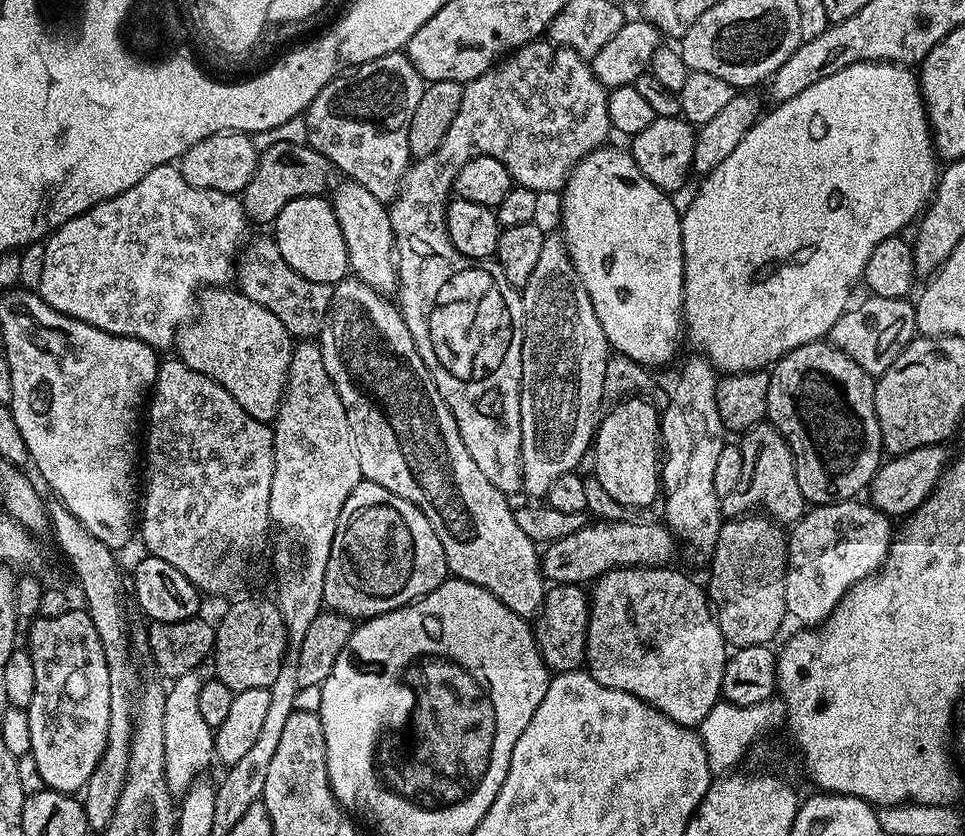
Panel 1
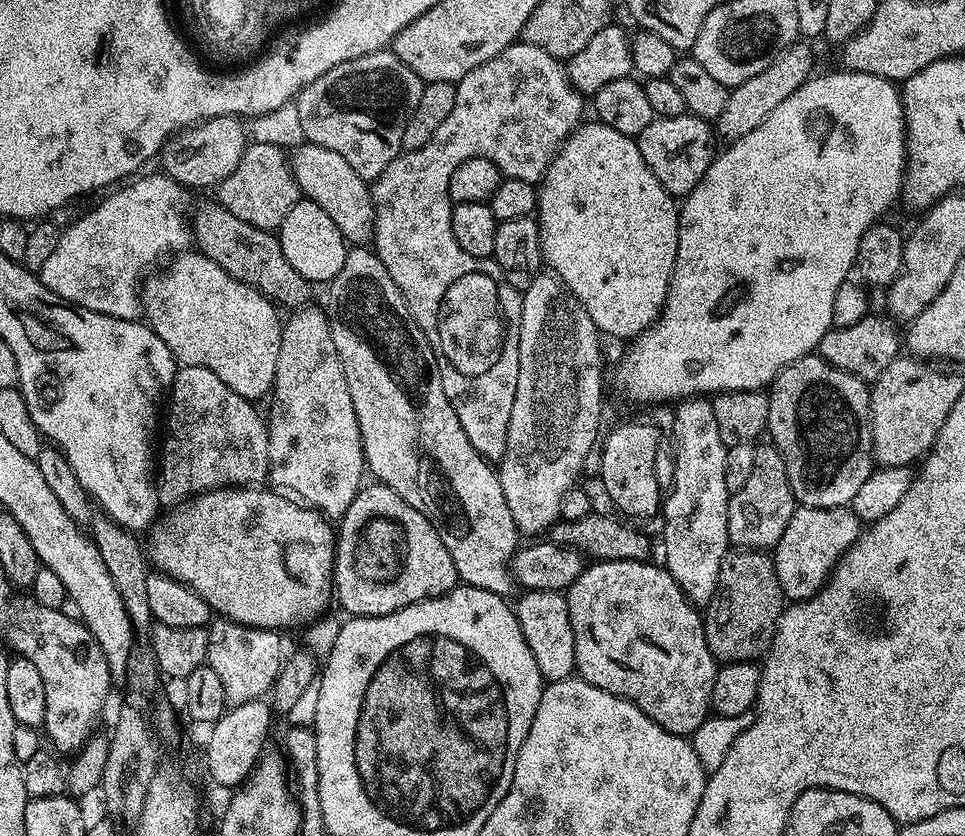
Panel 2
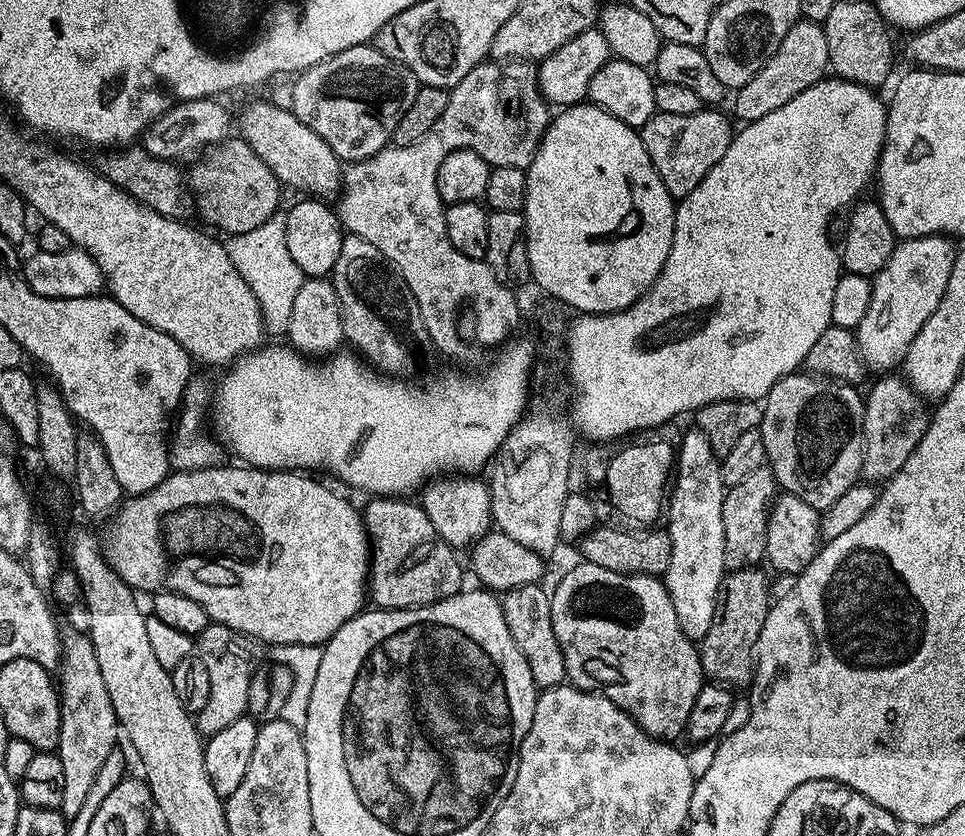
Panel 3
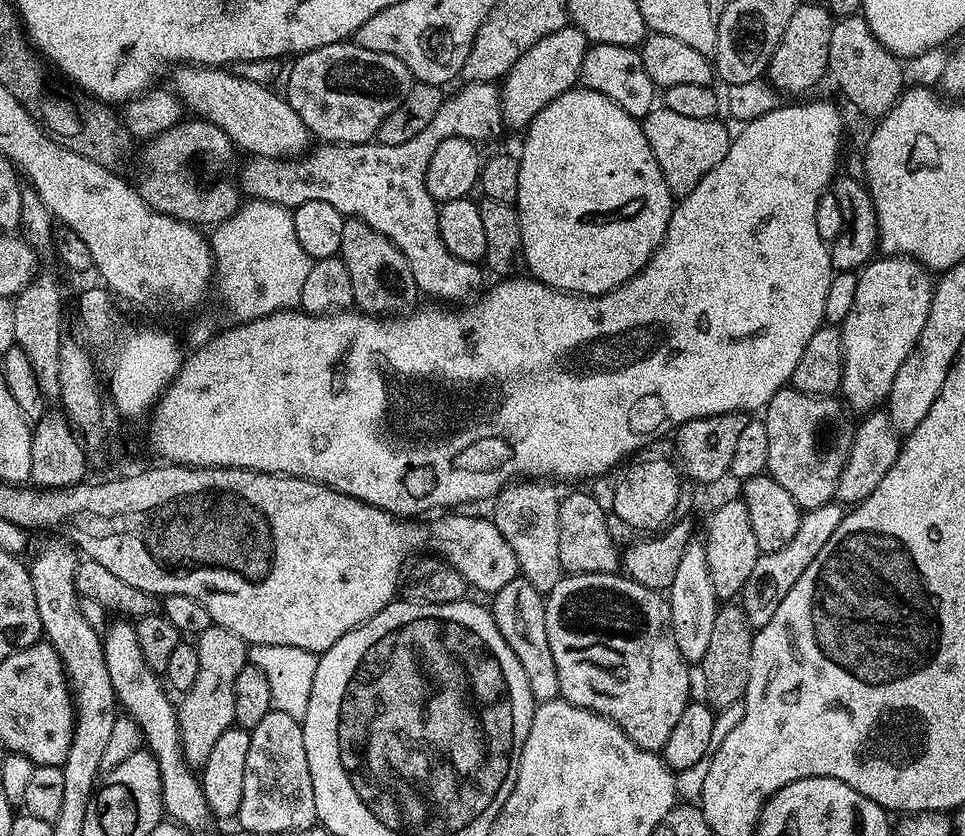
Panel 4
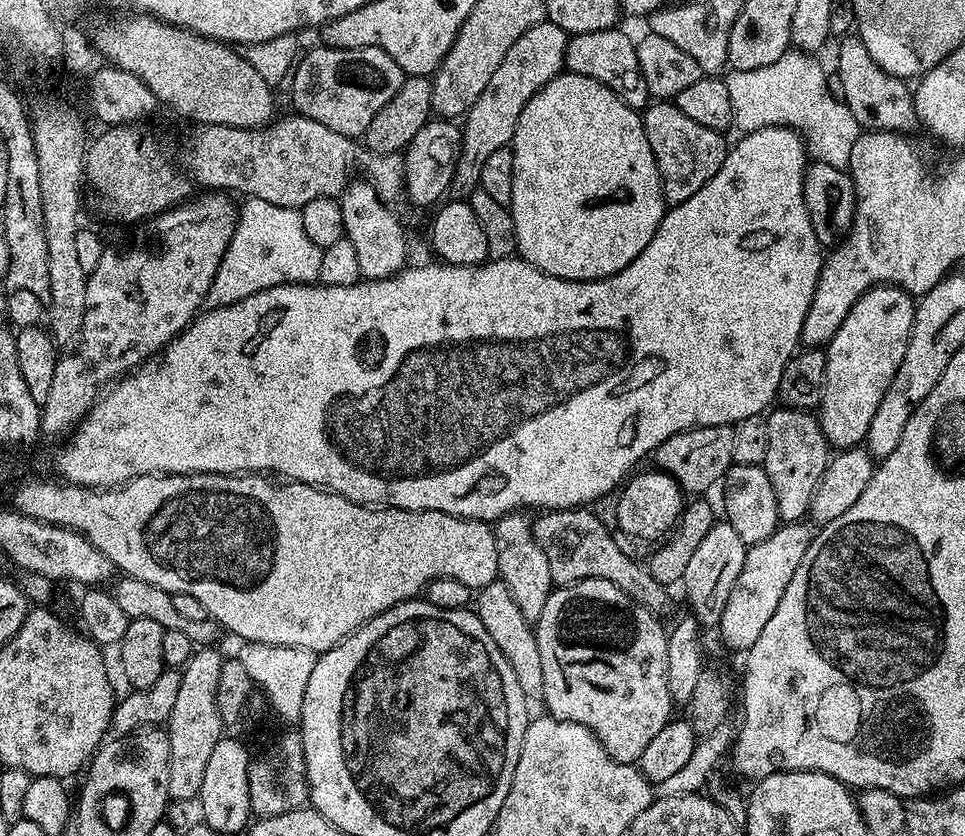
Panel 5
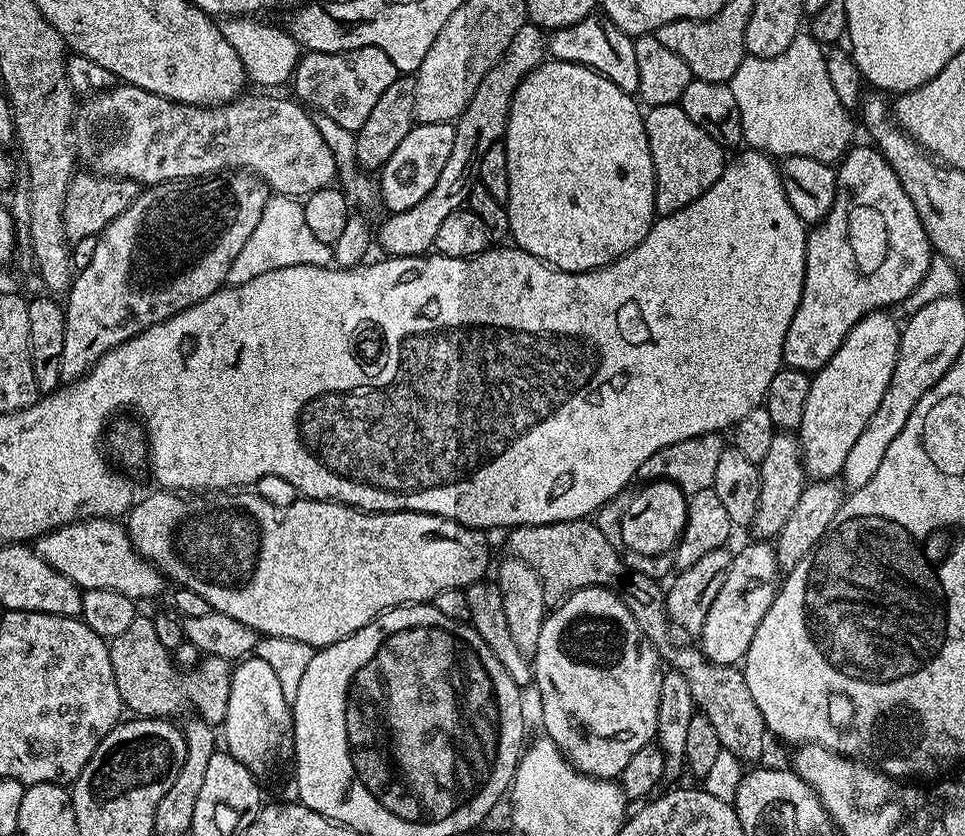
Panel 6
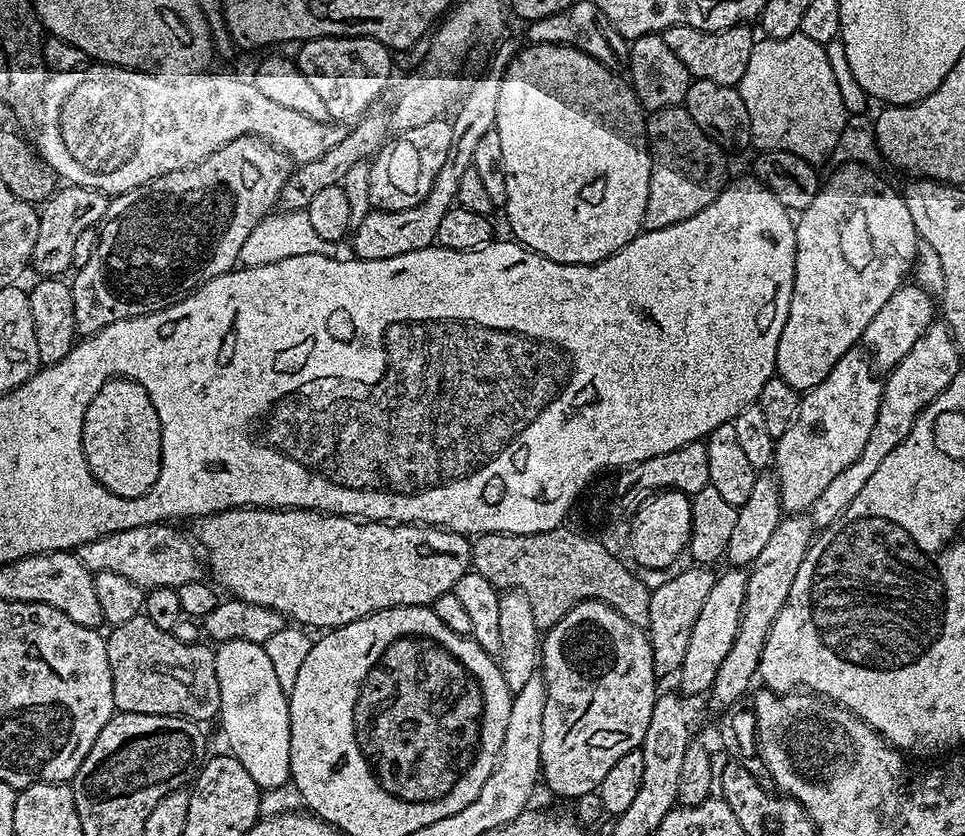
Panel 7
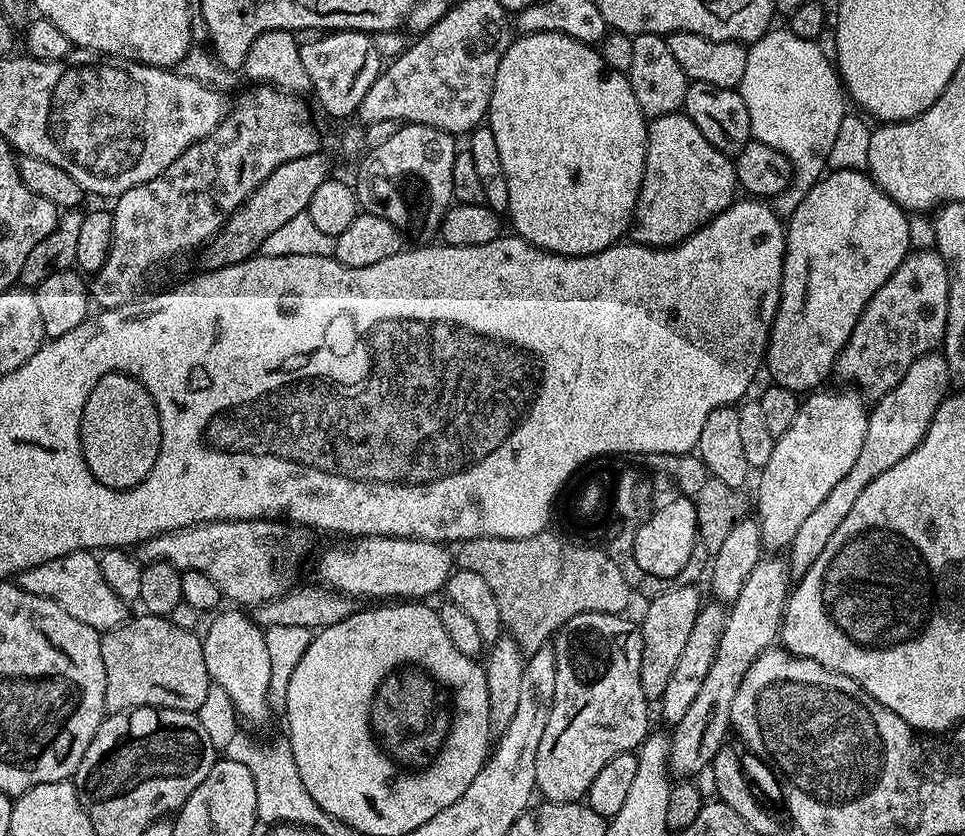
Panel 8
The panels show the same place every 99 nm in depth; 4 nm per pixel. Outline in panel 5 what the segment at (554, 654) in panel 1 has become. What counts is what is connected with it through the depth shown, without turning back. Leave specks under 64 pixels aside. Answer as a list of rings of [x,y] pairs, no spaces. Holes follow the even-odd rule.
[[[498,578],[475,593],[474,611],[482,626],[486,626],[490,638],[494,638],[498,650],[506,654],[506,662],[510,662],[510,670],[514,670],[515,676],[518,677],[518,686],[522,686],[524,697],[530,702],[543,701],[542,657],[538,654],[536,634],[522,610],[518,610],[518,602],[514,602],[514,594],[510,594],[503,580]]]

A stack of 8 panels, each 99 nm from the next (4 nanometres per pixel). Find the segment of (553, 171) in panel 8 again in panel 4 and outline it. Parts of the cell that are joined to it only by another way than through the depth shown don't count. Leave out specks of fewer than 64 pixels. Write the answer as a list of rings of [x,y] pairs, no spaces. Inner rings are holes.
[[[577,86],[566,94],[554,98],[554,102],[546,105],[528,123],[523,136],[524,149],[518,152],[520,161],[518,198],[514,207],[522,226],[524,262],[527,271],[532,271],[529,272],[531,279],[541,280],[543,284],[556,288],[559,292],[571,292],[577,296],[601,296],[607,292],[613,292],[618,286],[622,286],[627,280],[637,276],[658,250],[668,229],[674,207],[672,191],[666,186],[666,178],[662,178],[662,170],[654,158],[654,150],[650,150],[650,142],[646,142],[643,123],[637,117],[626,114],[626,110],[622,110],[622,106],[618,106],[618,102],[610,102],[610,98],[606,98],[606,94],[598,94],[589,88]]]

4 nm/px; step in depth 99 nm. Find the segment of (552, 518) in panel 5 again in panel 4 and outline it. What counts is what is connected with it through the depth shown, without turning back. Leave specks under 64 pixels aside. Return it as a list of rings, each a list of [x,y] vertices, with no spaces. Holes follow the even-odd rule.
[[[572,492],[561,499],[558,506],[558,558],[565,573],[616,572],[622,564],[622,552],[606,530],[607,515],[598,506],[595,495],[588,492]]]

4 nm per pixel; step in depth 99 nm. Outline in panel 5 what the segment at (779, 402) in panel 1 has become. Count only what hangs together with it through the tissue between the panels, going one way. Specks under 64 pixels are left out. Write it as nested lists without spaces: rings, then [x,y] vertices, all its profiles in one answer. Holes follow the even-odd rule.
[[[776,406],[767,413],[766,419],[770,443],[762,466],[770,478],[770,486],[774,486],[781,521],[795,524],[809,515],[814,490],[830,459],[830,445],[822,434],[819,419],[811,411]]]

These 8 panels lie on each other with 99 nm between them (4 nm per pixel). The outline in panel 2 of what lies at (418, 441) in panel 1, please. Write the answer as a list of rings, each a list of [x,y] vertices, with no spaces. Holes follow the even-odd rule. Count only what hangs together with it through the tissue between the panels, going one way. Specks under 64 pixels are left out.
[[[368,246],[349,247],[346,262],[342,262],[342,270],[338,270],[338,274],[330,281],[327,288],[328,306],[326,305],[326,313],[329,319],[329,328],[333,334],[334,347],[338,358],[341,359],[342,370],[345,371],[350,398],[353,399],[354,414],[357,415],[358,426],[361,430],[361,442],[364,445],[364,463],[367,471],[369,473],[372,471],[376,475],[373,477],[379,483],[386,485],[390,490],[394,490],[394,494],[398,494],[398,498],[402,498],[407,504],[414,506],[414,510],[418,510],[434,525],[436,533],[439,534],[446,546],[446,550],[450,550],[450,558],[456,567],[457,577],[467,587],[490,590],[494,594],[507,597],[508,591],[514,588],[510,565],[513,556],[516,554],[516,549],[521,543],[521,533],[517,529],[514,518],[510,515],[510,506],[506,506],[506,494],[502,494],[499,471],[483,456],[480,456],[478,450],[474,450],[474,446],[466,438],[466,430],[462,430],[462,426],[458,422],[458,414],[454,414],[454,406],[450,406],[450,402],[446,398],[446,390],[442,390],[442,378],[438,374],[436,359],[429,349],[427,338],[424,337],[422,330],[416,325],[410,314],[402,290],[398,290],[394,278],[390,278],[390,270],[386,270],[386,266],[382,266],[382,262],[376,257],[375,251]]]

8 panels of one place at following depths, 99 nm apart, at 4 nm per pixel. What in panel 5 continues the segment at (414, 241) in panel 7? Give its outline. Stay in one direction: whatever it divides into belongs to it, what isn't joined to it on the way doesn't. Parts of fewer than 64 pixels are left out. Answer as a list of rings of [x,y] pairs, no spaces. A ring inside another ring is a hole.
[[[545,19],[530,26],[530,30],[526,30],[526,34],[522,34],[522,38],[518,38],[510,50],[506,50],[506,58],[502,58],[498,70],[494,70],[490,82],[486,82],[486,90],[478,94],[478,102],[474,102],[463,117],[460,150],[450,189],[453,197],[471,197],[480,182],[482,162],[486,162],[487,156],[494,154],[494,150],[511,145],[526,102],[530,102],[530,98],[534,98],[534,94],[538,94],[546,82],[565,71],[564,55],[568,38],[569,33],[564,32],[562,26],[554,26],[554,22]]]

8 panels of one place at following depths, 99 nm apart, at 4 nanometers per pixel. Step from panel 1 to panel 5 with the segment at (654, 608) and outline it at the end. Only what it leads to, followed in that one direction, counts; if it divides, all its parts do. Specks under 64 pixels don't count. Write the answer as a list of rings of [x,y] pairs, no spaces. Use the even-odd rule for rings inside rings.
[[[586,578],[582,582],[574,582],[563,586],[553,587],[552,593],[546,598],[546,606],[542,606],[542,614],[534,622],[536,641],[538,642],[538,654],[542,657],[542,690],[544,691],[543,707],[546,706],[547,715],[556,720],[565,720],[586,726],[598,738],[598,742],[619,764],[636,764],[640,759],[642,750],[655,736],[658,730],[667,726],[668,721],[673,719],[674,705],[670,686],[668,685],[668,674],[666,672],[666,658],[668,657],[668,632],[660,625],[661,617],[640,604],[634,598],[630,598],[614,582],[606,578]]]

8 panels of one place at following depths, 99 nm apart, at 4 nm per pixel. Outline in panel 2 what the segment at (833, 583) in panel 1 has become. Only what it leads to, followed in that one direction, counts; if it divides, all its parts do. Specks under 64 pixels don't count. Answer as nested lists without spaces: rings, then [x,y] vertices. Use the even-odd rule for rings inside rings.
[[[797,507],[774,549],[776,573],[785,597],[792,602],[811,600],[828,583],[836,564],[852,549],[861,531],[862,522],[847,507]]]

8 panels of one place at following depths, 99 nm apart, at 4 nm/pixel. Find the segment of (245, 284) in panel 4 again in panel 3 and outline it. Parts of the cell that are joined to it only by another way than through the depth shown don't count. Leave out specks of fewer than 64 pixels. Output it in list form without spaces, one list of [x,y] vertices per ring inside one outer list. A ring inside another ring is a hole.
[[[276,213],[262,225],[244,235],[231,236],[225,243],[230,260],[234,263],[254,296],[258,299],[265,331],[285,335],[292,318],[295,297],[306,279],[303,270],[290,255],[286,245],[285,215]]]

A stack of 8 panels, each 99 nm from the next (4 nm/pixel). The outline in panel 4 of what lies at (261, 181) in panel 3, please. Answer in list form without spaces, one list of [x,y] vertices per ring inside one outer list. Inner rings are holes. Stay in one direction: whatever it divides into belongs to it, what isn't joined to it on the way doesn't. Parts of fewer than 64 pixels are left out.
[[[186,118],[147,141],[146,148],[148,153],[144,156],[145,164],[140,172],[138,191],[140,197],[154,210],[187,224],[217,226],[230,219],[242,207],[242,189],[234,175],[234,168],[232,172],[232,163],[238,157],[237,149],[230,137],[209,120]]]

